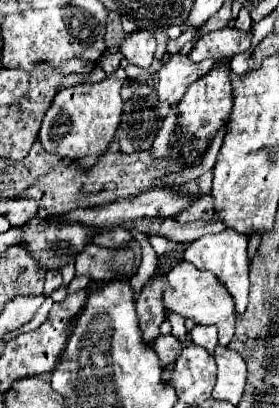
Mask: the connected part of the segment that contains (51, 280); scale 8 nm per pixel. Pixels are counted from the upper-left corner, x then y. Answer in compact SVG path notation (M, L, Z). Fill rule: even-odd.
M47 272L45 276L45 292L43 296L51 296L53 290L57 290L63 284L62 275L59 272Z

